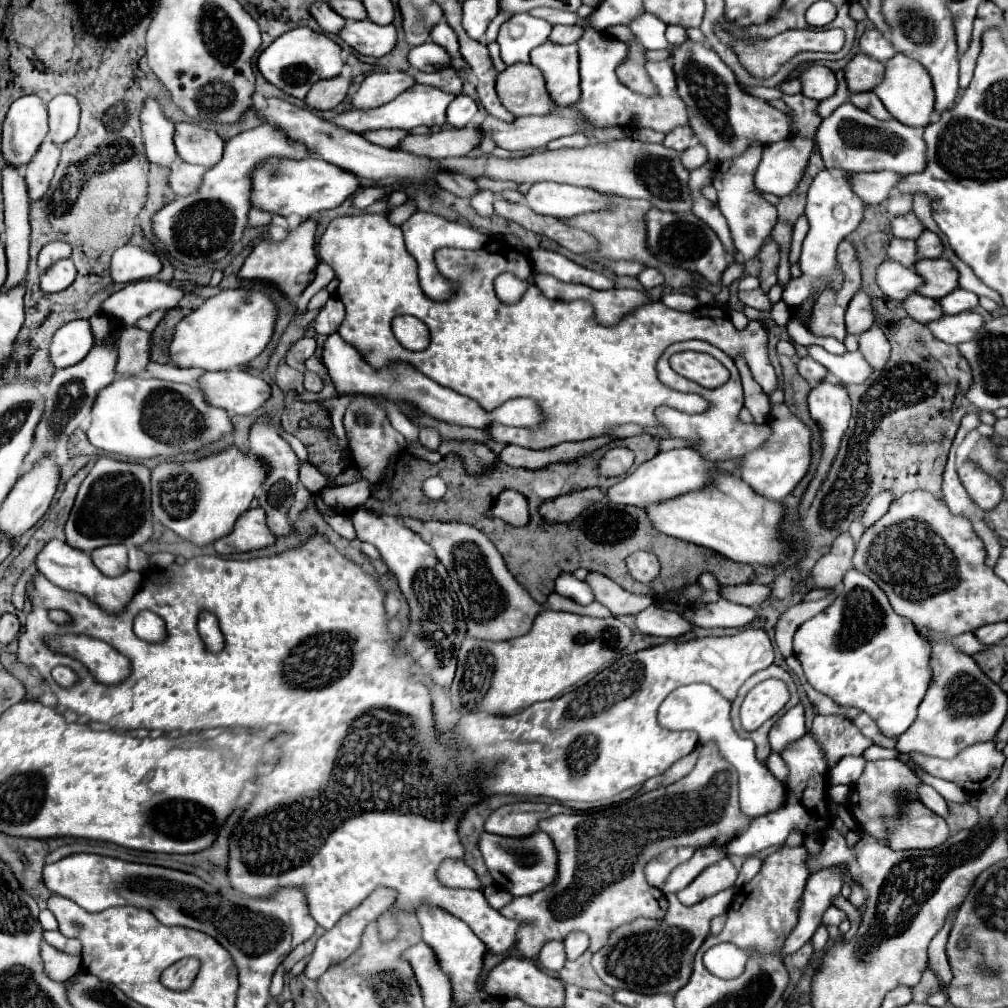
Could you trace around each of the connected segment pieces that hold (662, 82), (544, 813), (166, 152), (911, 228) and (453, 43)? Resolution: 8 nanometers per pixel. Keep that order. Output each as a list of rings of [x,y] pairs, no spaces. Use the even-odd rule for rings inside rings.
[[[583,28],[583,36],[577,42],[579,46],[579,68],[581,68],[581,98],[575,108],[599,126],[627,126],[637,124],[641,128],[651,128],[659,132],[671,132],[675,126],[687,124],[685,102],[677,94],[677,74],[669,60],[649,62],[649,76],[659,88],[659,94],[653,98],[631,92],[625,84],[619,82],[615,68],[621,60],[627,58],[627,44],[611,38],[605,32],[593,28]]]
[[[515,802],[497,808],[485,822],[485,830],[501,836],[527,836],[537,830],[537,822],[561,812],[575,812],[563,804]]]
[[[151,98],[141,110],[141,128],[149,162],[157,166],[171,166],[175,162],[173,124],[163,116],[161,106]]]
[[[909,212],[905,216],[895,216],[891,218],[891,232],[895,238],[909,238],[909,240],[915,240],[919,238],[919,234],[923,232],[925,228],[921,226],[921,222],[917,222],[917,218]]]
[[[439,22],[439,26],[435,26],[435,30],[431,30],[431,40],[435,44],[439,44],[441,48],[447,50],[449,58],[451,58],[451,66],[461,72],[465,70],[467,62],[461,58],[461,52],[459,52],[459,42],[457,42],[457,34],[451,30],[451,26],[447,22]]]

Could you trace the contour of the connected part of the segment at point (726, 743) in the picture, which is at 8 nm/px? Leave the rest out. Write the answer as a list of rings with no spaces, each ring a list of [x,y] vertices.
[[[687,684],[671,692],[661,708],[659,708],[659,724],[669,730],[693,730],[699,734],[699,742],[715,742],[719,748],[719,754],[735,766],[739,774],[739,802],[741,802],[741,812],[747,814],[749,818],[761,816],[765,812],[771,812],[779,806],[783,800],[785,788],[783,784],[765,768],[763,762],[755,758],[755,744],[747,738],[741,738],[729,718],[731,704],[711,686],[707,684]]]

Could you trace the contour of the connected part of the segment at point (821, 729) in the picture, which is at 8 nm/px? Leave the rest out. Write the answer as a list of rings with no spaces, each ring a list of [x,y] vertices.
[[[817,714],[811,732],[821,742],[823,752],[833,766],[843,756],[861,756],[873,742],[865,738],[859,728],[845,716],[823,716]]]

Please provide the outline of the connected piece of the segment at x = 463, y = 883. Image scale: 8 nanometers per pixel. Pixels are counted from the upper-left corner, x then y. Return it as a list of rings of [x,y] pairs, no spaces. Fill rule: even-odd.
[[[449,858],[449,864],[447,862],[441,864],[441,870],[437,870],[437,880],[445,888],[479,888],[479,880],[475,872],[467,864],[463,866],[463,862],[455,858]]]

